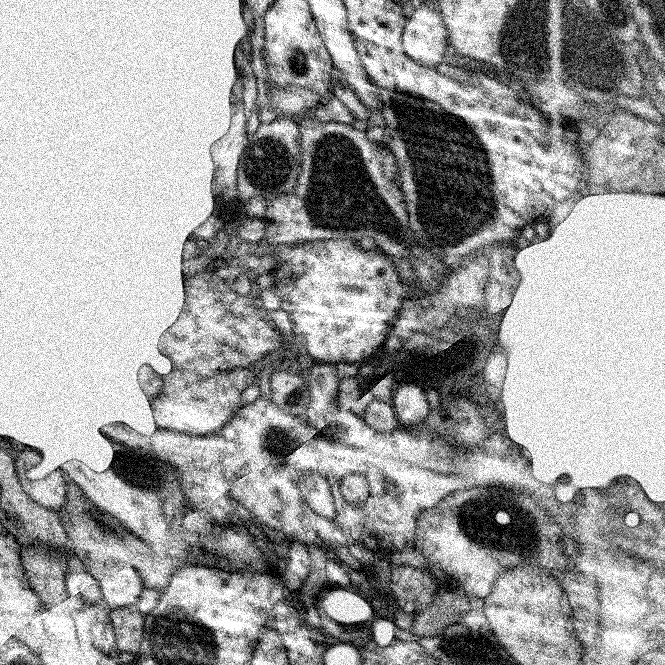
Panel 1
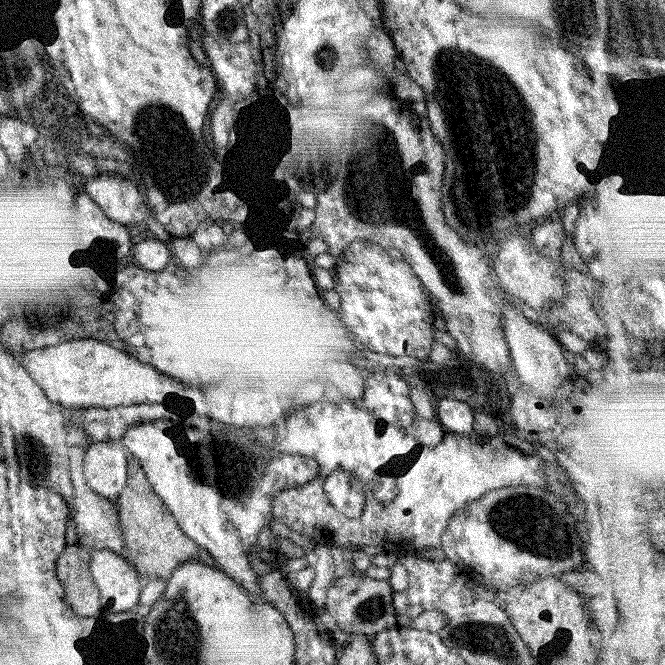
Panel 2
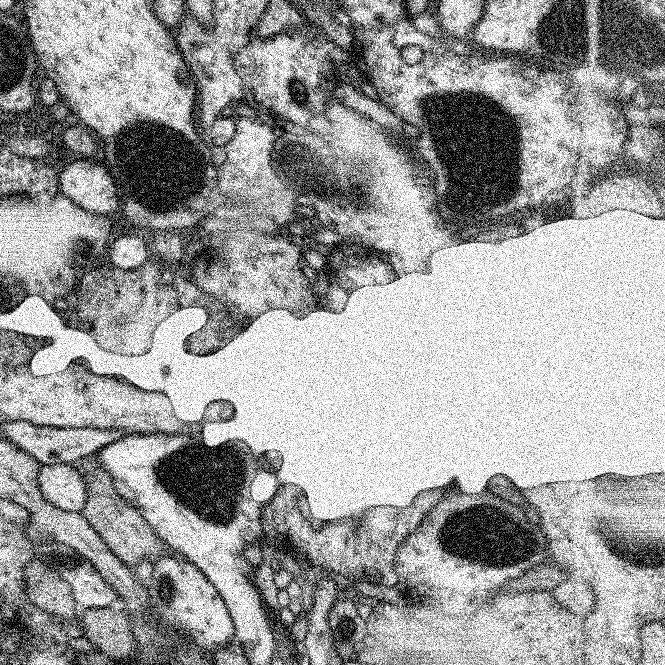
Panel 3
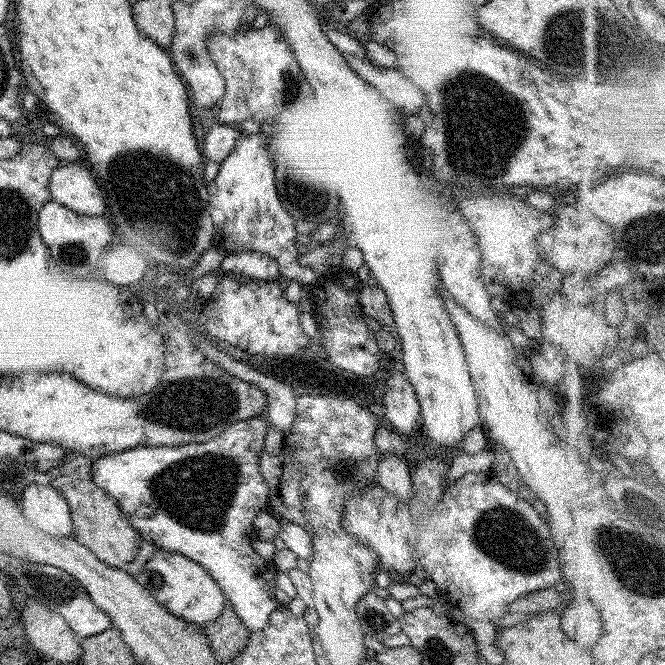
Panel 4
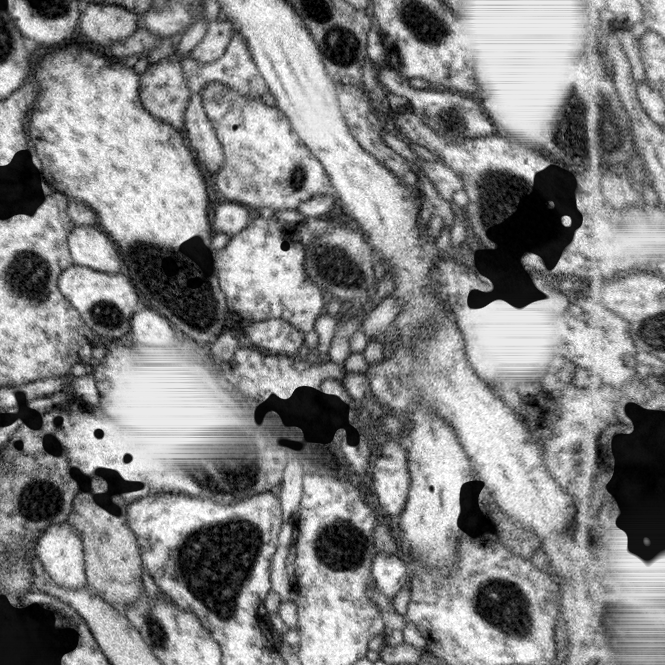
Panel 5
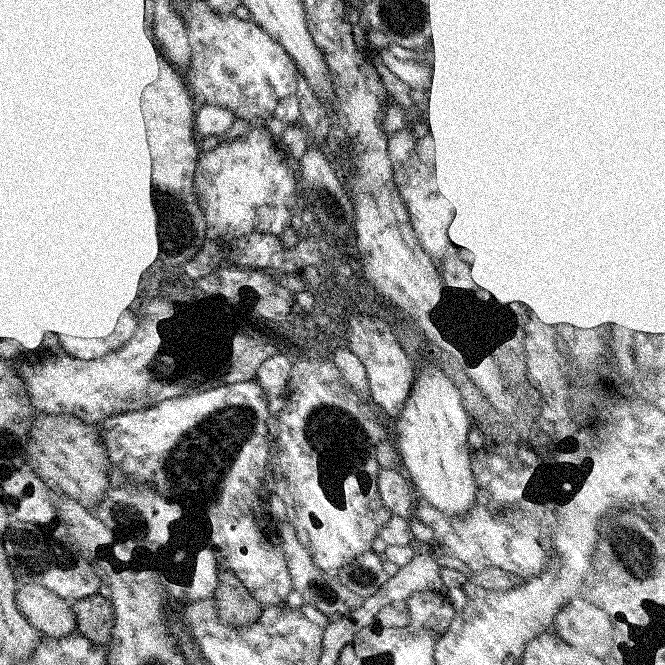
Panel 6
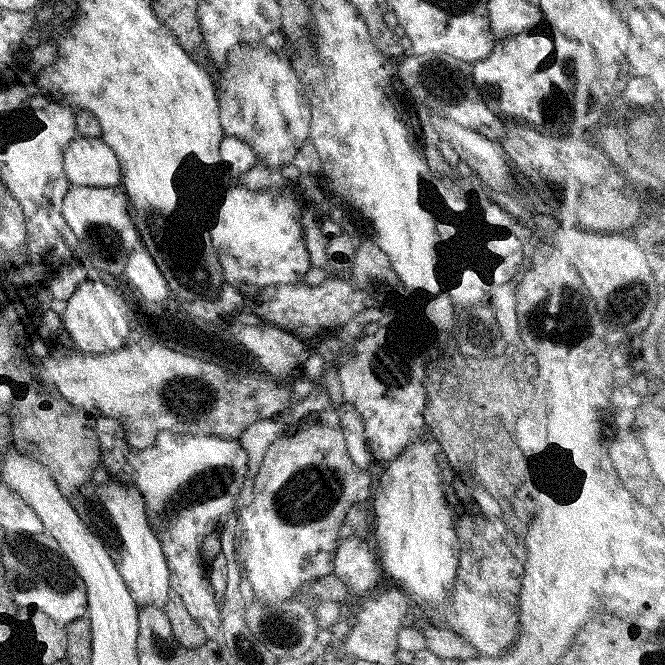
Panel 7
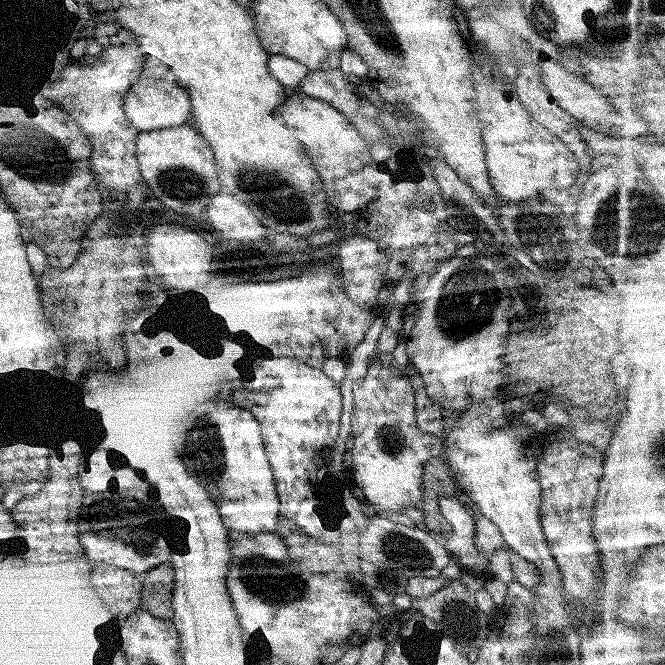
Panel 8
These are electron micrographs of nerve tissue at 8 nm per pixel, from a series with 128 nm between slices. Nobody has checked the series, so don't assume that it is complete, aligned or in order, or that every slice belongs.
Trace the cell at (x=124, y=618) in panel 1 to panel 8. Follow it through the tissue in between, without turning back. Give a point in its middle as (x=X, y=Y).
(x=159, y=586)

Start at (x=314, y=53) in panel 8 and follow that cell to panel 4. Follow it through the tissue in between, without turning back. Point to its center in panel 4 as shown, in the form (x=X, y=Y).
(x=263, y=80)

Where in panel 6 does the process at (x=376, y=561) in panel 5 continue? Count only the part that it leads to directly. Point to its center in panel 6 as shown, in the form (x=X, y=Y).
(x=395, y=489)

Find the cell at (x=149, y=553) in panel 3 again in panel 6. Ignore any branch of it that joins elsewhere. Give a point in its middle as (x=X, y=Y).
(x=65, y=453)

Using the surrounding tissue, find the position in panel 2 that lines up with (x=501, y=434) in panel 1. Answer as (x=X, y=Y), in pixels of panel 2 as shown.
(x=538, y=452)

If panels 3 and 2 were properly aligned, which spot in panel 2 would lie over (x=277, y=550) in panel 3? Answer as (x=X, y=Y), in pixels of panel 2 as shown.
(x=306, y=535)

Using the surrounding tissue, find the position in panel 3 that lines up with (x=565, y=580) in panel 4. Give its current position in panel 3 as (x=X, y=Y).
(x=559, y=564)

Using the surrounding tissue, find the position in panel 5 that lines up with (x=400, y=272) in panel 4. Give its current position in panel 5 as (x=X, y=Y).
(x=416, y=350)

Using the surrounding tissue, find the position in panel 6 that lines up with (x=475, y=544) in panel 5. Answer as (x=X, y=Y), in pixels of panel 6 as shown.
(x=472, y=457)

